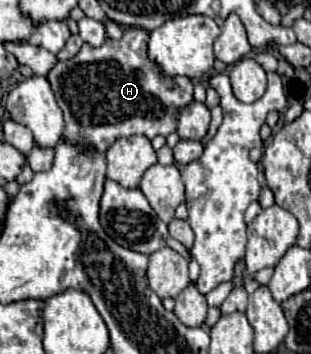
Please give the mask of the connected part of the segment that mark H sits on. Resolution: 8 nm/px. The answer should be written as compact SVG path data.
M132 26L124 28L120 40L108 38L102 46L84 44L74 58L54 64L46 78L64 112L66 142L106 152L122 136L142 134L152 140L158 134L168 136L176 132L182 106L194 100L192 82L184 76L166 76L148 60L146 44L148 32Z

